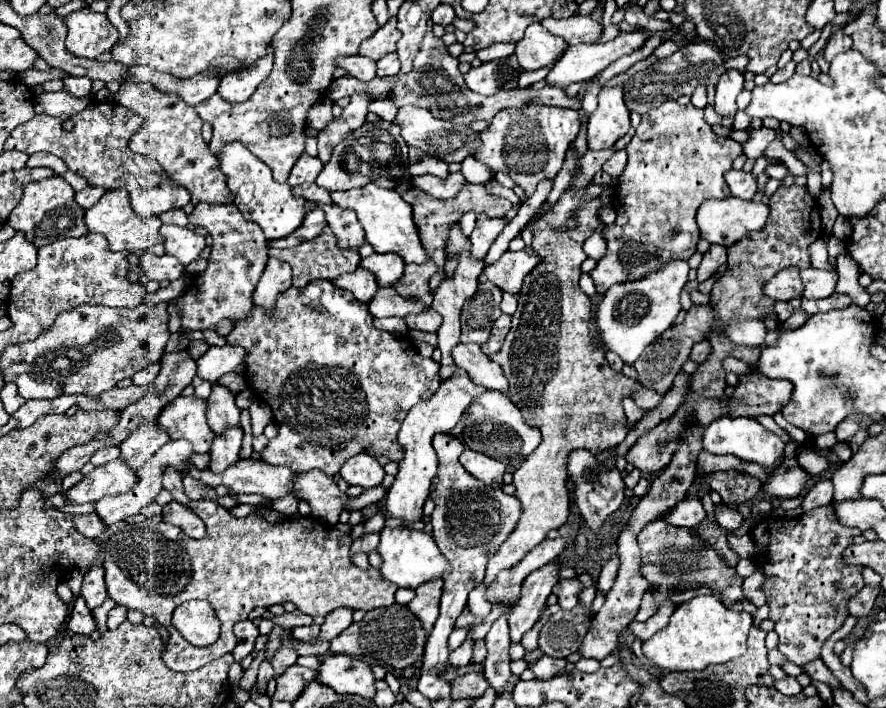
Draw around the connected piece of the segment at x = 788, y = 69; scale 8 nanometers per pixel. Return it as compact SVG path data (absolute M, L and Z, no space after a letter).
M790 60L782 70L776 70L776 74L770 78L770 82L774 82L774 84L778 84L778 82L784 82L784 80L788 80L792 74L794 74L794 68L796 68L796 64Z

